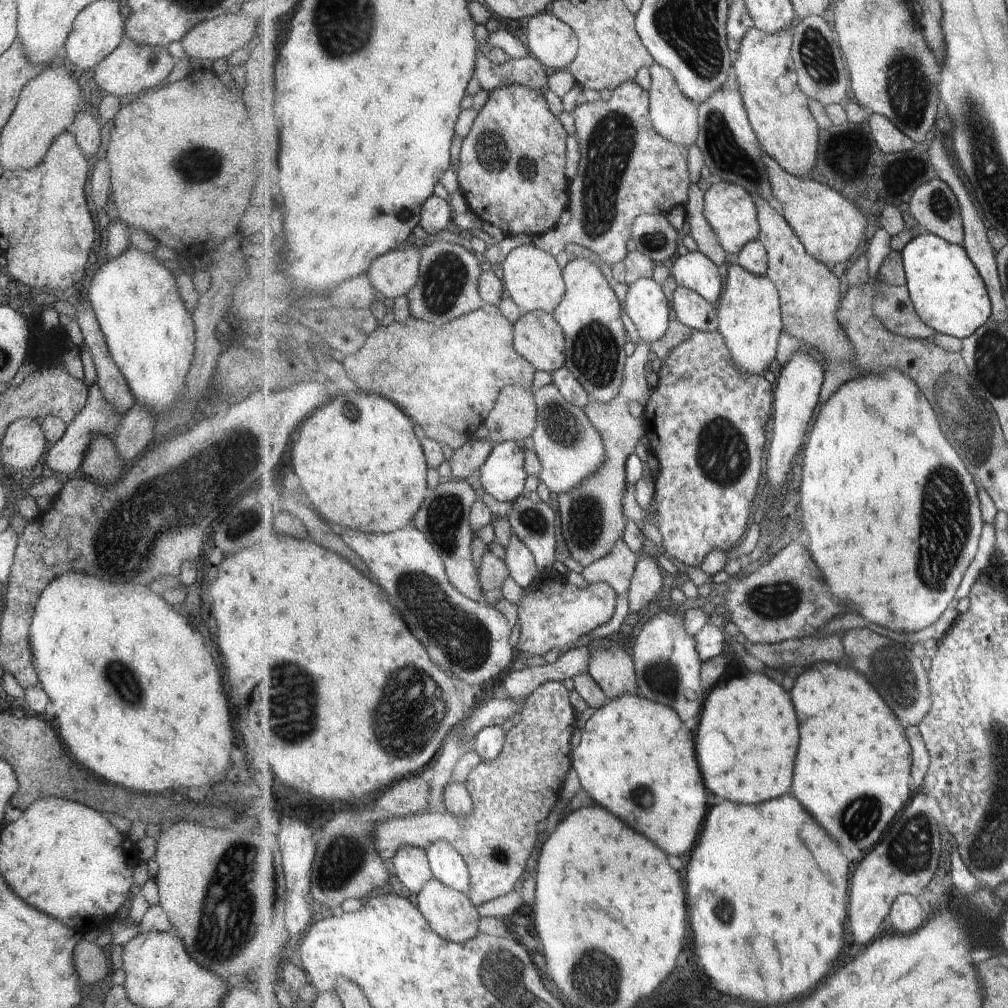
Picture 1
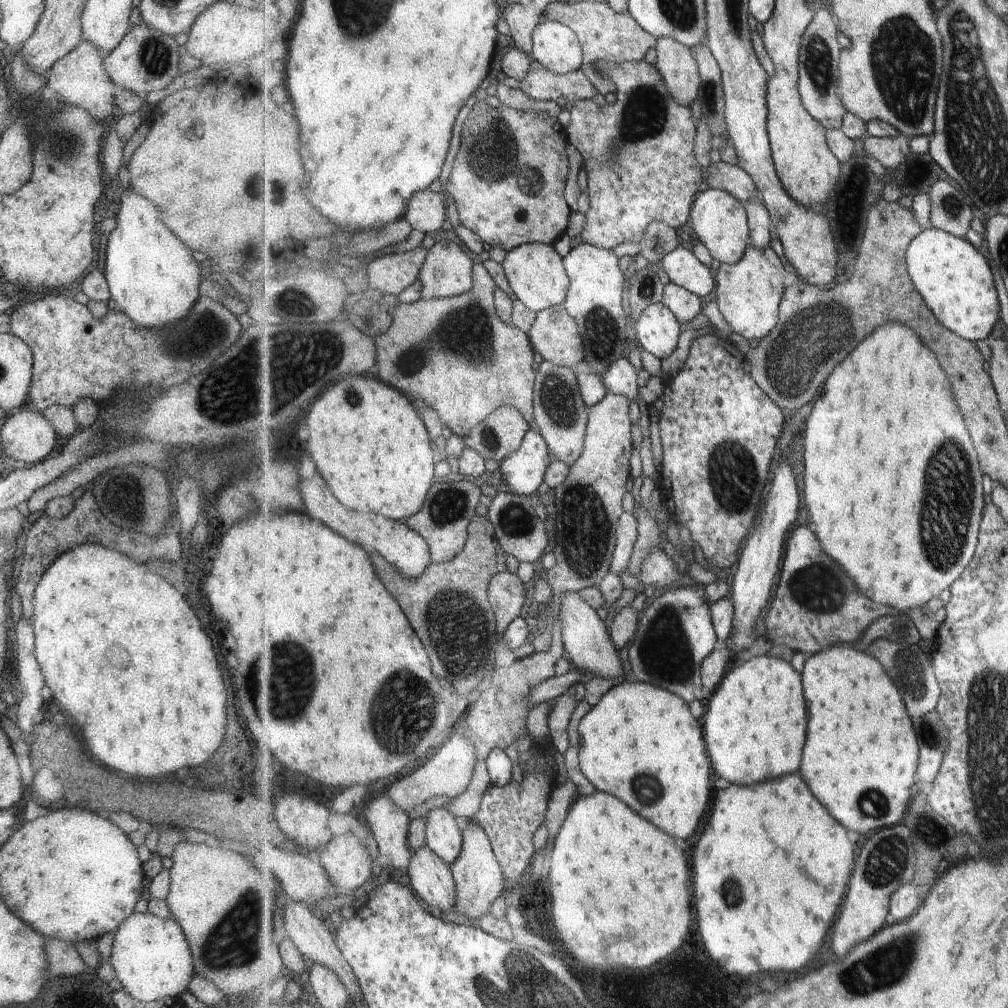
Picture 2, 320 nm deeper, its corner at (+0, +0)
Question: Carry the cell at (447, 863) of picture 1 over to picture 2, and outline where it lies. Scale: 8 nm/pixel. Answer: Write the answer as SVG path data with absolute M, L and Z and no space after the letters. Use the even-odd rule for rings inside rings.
M447 807L433 809L426 821L427 846L452 866L462 855L463 822Z

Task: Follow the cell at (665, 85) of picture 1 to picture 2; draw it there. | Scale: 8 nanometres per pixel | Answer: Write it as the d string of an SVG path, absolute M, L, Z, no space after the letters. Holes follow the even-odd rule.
M671 37L658 39L656 67L666 80L671 94L682 104L697 100L702 88L698 60L694 51Z

